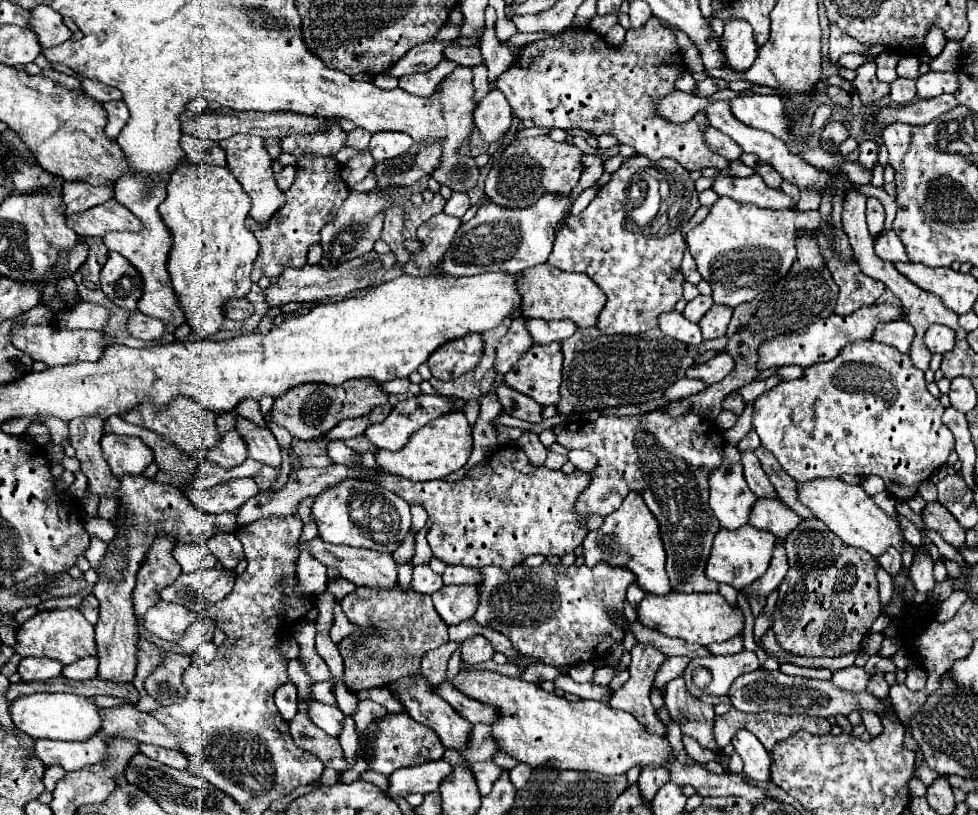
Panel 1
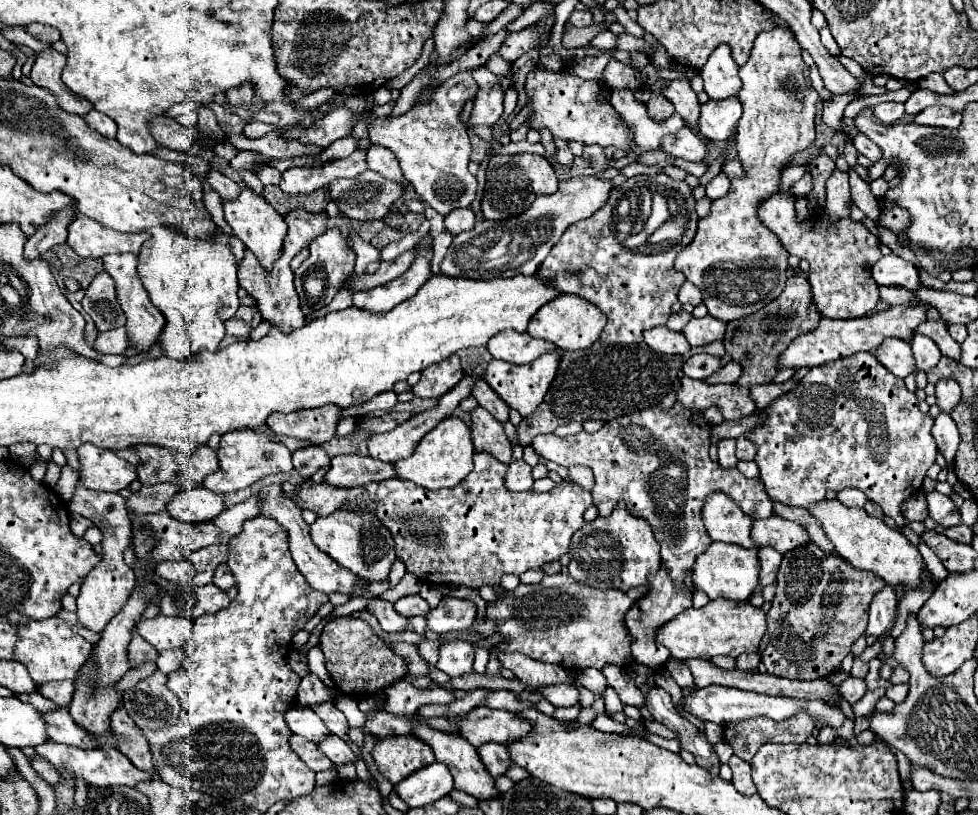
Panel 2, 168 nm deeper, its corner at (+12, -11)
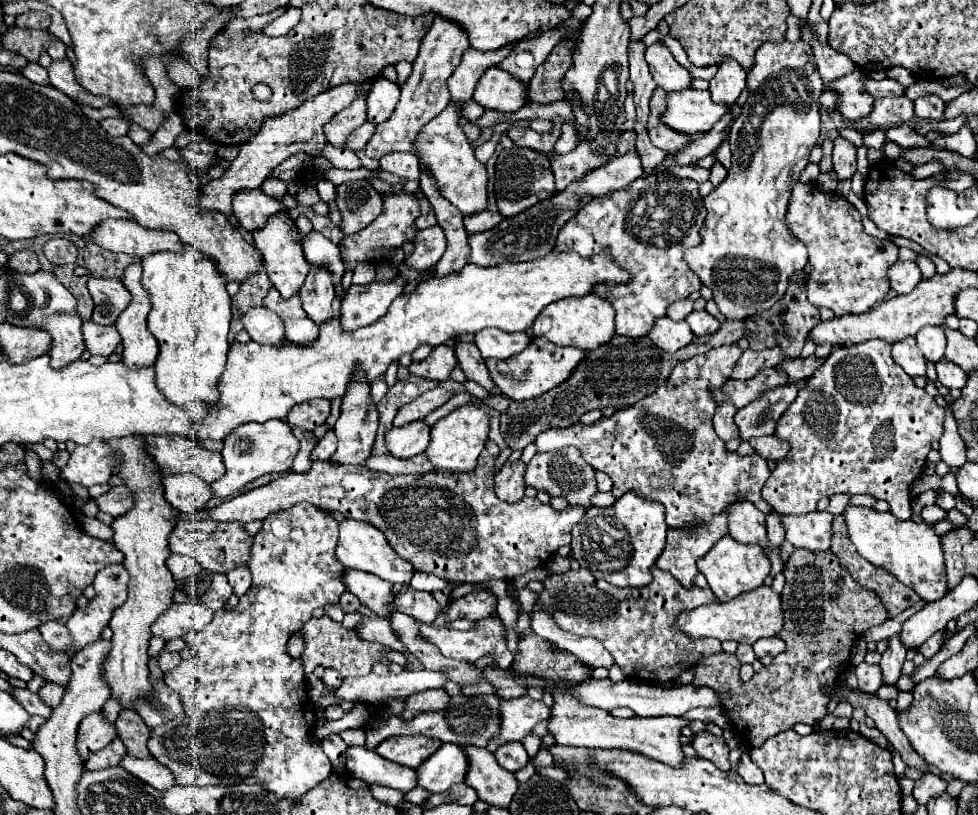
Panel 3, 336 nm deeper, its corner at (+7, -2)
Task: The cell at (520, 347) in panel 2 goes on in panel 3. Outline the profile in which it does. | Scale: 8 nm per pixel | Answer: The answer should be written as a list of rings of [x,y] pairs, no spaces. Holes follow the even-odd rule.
[[[483,328],[483,332],[475,332],[475,344],[483,358],[509,358],[521,352],[531,338],[525,332],[503,332],[499,328]]]

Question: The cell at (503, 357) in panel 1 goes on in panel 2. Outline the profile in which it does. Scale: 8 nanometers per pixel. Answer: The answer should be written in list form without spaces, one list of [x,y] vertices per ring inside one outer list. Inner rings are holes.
[[[480,375],[480,377],[464,377],[454,389],[450,389],[450,393],[444,393],[444,395],[438,399],[436,407],[432,407],[432,409],[428,409],[428,411],[422,411],[422,413],[414,413],[414,417],[410,417],[410,421],[404,421],[402,425],[398,425],[396,429],[392,429],[392,431],[388,431],[388,433],[372,435],[372,437],[368,439],[370,457],[380,459],[380,461],[386,461],[386,463],[394,463],[394,461],[398,461],[398,459],[404,459],[404,457],[412,455],[412,451],[414,451],[414,447],[418,445],[418,441],[420,441],[428,431],[432,431],[442,419],[450,417],[452,411],[460,405],[460,401],[472,395],[474,381],[476,381],[476,379],[482,379],[482,377],[484,377],[484,375]]]

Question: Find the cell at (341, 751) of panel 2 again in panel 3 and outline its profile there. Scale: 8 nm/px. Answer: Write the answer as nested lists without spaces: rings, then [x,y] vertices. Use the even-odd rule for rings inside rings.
[[[365,746],[347,748],[347,772],[363,782],[401,790],[403,794],[417,786],[417,772],[403,768],[391,760],[383,760]]]

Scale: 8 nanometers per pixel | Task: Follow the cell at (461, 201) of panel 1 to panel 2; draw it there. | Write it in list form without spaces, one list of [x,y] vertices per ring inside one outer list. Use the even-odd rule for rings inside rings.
[[[454,209],[454,213],[448,213],[444,217],[444,225],[446,231],[450,231],[452,235],[458,235],[462,231],[468,231],[474,227],[474,213],[470,209]]]

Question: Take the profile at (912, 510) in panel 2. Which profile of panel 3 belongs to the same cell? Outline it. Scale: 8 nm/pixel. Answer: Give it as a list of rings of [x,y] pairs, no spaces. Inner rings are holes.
[[[933,504],[933,506],[925,506],[923,512],[921,512],[921,516],[923,516],[923,520],[927,524],[935,524],[939,520],[945,520],[947,518],[947,512],[943,512],[937,504]]]

